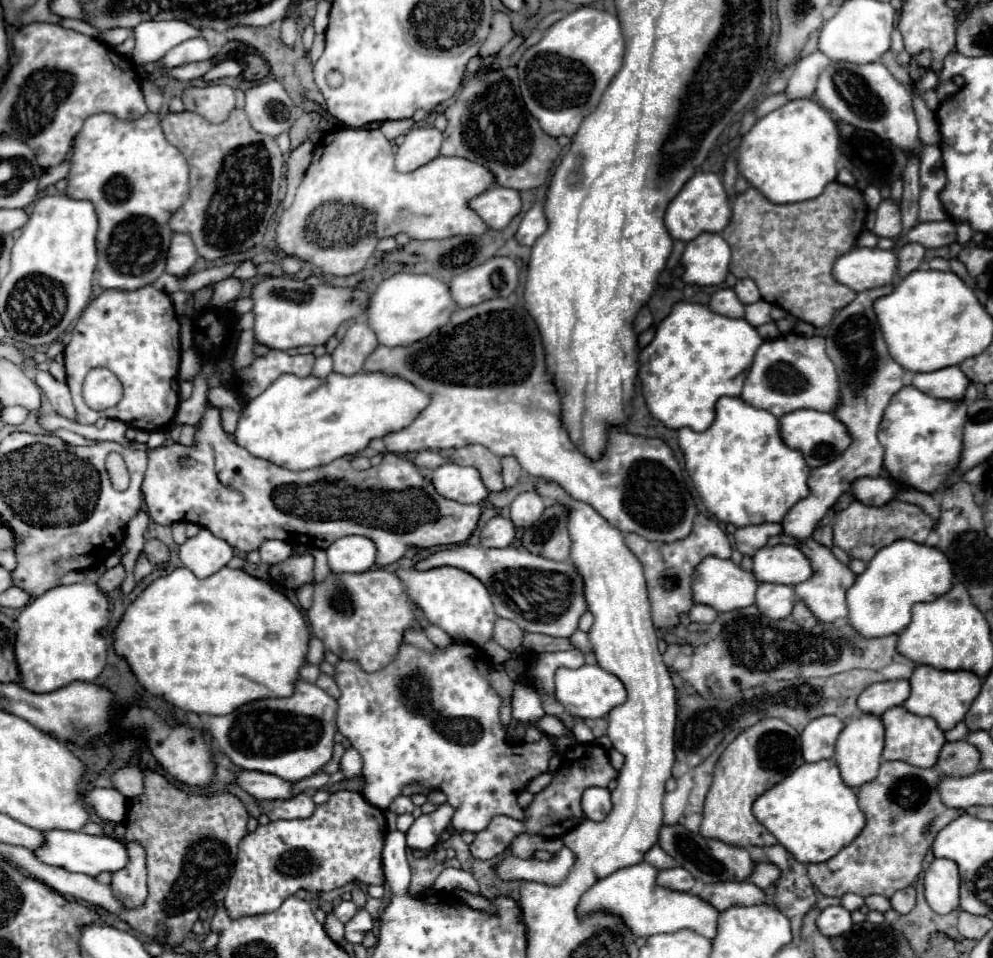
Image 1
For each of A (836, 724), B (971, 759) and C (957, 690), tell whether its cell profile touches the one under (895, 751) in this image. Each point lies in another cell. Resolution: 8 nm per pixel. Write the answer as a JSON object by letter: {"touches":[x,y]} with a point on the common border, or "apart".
{"A":"apart","B":{"touches":[938,754]},"C":{"touches":[924,716]}}

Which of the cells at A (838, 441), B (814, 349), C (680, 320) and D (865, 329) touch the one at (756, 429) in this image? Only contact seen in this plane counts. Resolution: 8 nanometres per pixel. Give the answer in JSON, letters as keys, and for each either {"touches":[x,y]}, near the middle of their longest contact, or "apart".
{"A":{"touches":[790,447]},"B":{"touches":[756,407]},"C":{"touches":[714,415]},"D":{"touches":[799,500]}}

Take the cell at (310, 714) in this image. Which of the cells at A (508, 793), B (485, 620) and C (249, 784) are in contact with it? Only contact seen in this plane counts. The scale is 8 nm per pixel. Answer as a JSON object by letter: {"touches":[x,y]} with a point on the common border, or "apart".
{"A":{"touches":[336,715]},"B":"apart","C":{"touches":[269,773]}}

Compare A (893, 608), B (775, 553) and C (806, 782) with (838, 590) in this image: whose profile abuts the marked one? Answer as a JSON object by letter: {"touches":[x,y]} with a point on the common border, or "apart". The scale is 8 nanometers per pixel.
{"A":{"touches":[845,594]},"B":{"touches":[810,565]},"C":"apart"}

